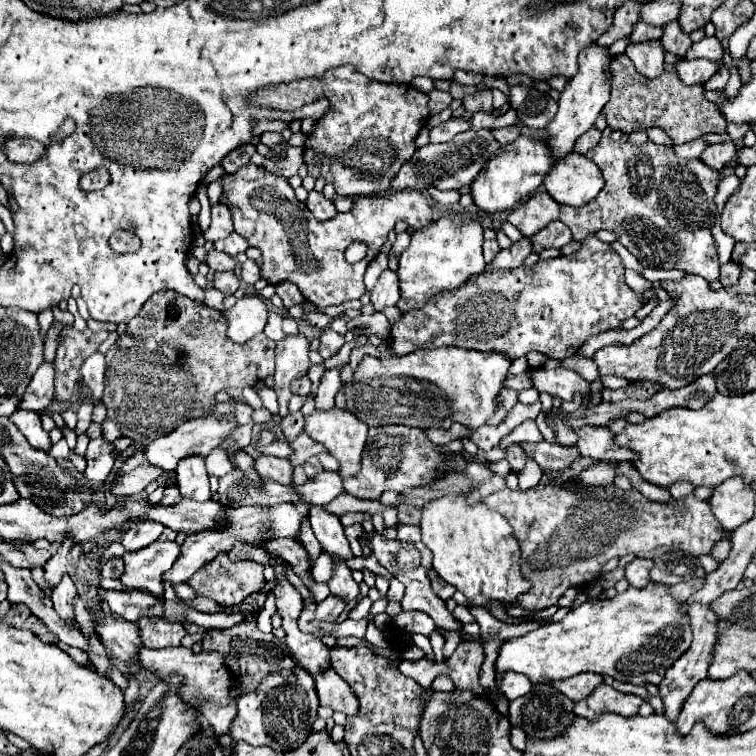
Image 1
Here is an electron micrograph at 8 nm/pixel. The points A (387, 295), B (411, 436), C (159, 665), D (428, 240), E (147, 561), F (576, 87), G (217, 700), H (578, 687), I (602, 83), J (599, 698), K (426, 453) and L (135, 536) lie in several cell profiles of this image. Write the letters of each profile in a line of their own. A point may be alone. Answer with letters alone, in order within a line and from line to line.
A
B K
C G
D
E
F I
H
J
L

